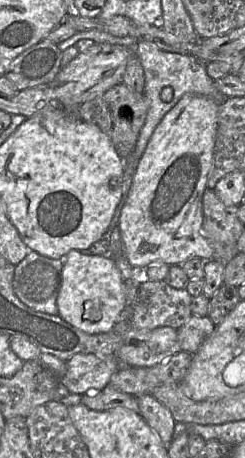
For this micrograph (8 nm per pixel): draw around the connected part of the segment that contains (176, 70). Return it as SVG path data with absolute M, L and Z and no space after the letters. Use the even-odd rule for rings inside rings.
M93 29L88 31L78 31L70 38L64 40L58 44L59 50L65 51L68 47L74 46L78 41L82 39L90 39L96 43L111 43L119 44L121 46L132 48L133 54L139 59L142 68L144 70L145 84L143 95L148 102L148 112L144 125L142 126L136 146L132 151L129 158L124 160L124 182L123 182L123 194L128 194L132 183L132 176L137 166L139 159L144 153L146 146L153 134L155 128L160 123L164 115L173 108L176 103L182 98L184 94L192 93L205 97L212 98L218 102L222 102L225 96L221 95L212 80L206 72L206 62L198 60L195 56L190 54L171 53L159 49L153 42L146 40L138 40L133 37L116 37L110 35L107 32ZM164 87L171 87L173 89L173 97L170 101L164 102L160 97L161 90Z

